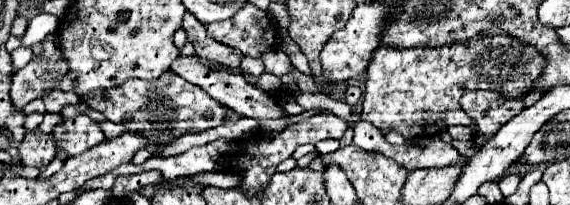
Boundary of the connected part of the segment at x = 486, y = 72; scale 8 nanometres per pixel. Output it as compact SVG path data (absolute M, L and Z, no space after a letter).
M498 34L488 36L480 40L468 40L462 44L452 46L440 46L440 48L390 48L380 46L374 50L370 64L366 68L366 80L364 80L364 92L362 92L362 118L370 124L374 124L382 134L388 134L390 130L400 132L408 142L422 140L422 138L434 138L440 132L446 132L448 126L464 124L472 126L468 122L468 114L460 110L460 96L468 90L480 90L480 88L496 88L498 92L506 94L522 94L526 88L536 80L540 70L544 68L544 58L532 50L532 46L524 46L516 42L516 38Z

